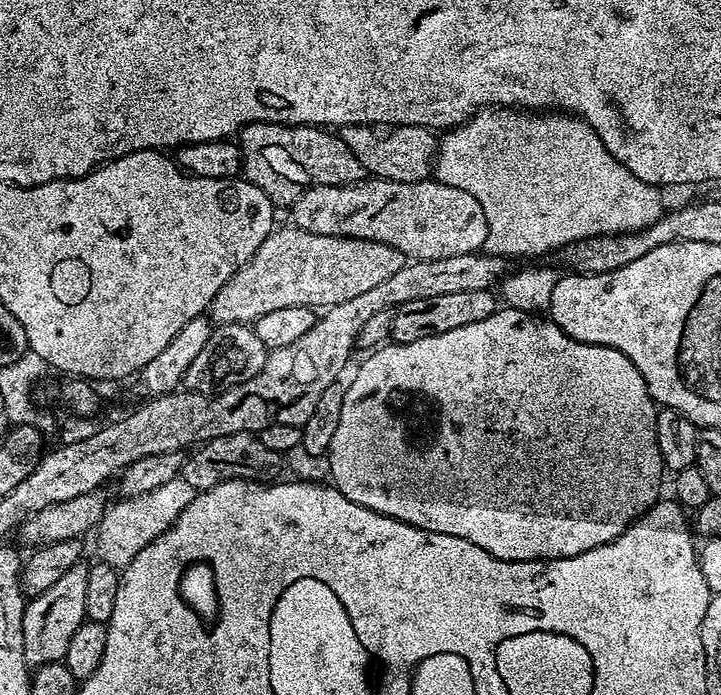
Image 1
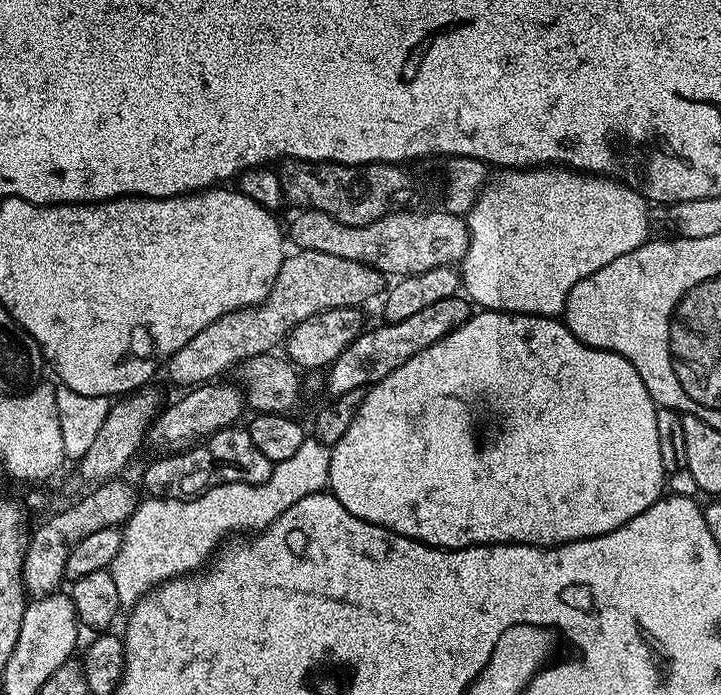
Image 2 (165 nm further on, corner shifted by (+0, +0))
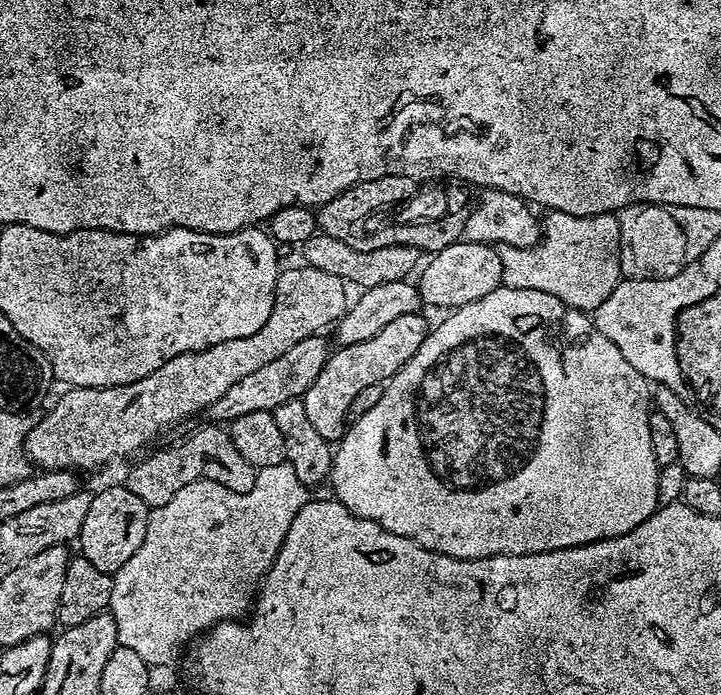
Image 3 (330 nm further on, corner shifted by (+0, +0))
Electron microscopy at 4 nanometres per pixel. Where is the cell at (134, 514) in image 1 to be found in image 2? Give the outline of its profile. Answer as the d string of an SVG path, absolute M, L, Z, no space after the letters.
M306 438L291 458L272 465L270 478L266 478L266 482L261 484L219 484L208 488L199 496L183 500L148 498L145 499L145 504L144 501L137 503L132 515L123 521L120 549L110 565L114 587L118 589L121 605L137 604L159 584L165 584L168 580L173 580L175 576L186 576L203 569L213 559L217 549L231 537L228 536L231 532L255 534L260 529L273 524L283 512L290 510L290 506L294 506L294 502L315 492L325 491L328 488L331 457L332 449L329 445L315 438Z

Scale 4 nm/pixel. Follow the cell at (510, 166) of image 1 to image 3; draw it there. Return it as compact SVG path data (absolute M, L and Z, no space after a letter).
M548 212L542 220L540 241L532 248L503 246L499 249L502 262L502 284L506 288L525 288L542 290L554 294L567 308L576 308L579 312L591 313L610 296L620 285L620 221L611 212L597 216L579 216Z

